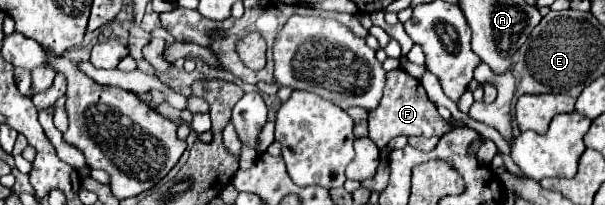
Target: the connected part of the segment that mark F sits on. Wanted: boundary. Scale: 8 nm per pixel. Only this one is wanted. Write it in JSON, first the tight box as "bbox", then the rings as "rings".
{"bbox":[368,69,454,149],"rings":[[[404,69],[388,71],[386,79],[388,81],[386,81],[386,87],[384,87],[384,97],[382,97],[378,109],[370,111],[370,117],[368,117],[370,139],[376,143],[378,149],[384,149],[398,135],[406,135],[406,137],[410,137],[410,135],[442,137],[444,133],[454,129],[454,125],[450,121],[446,121],[438,115],[436,105],[428,99],[428,95],[426,95],[426,91],[424,91],[424,87],[420,85],[418,79],[408,75]]]}

